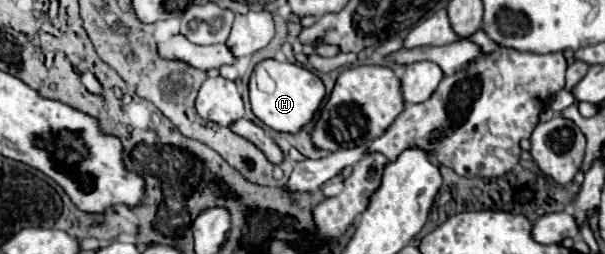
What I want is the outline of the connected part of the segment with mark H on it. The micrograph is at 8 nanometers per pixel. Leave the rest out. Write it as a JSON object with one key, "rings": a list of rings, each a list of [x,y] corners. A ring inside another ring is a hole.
{"rings":[[[264,59],[254,67],[250,75],[248,91],[250,91],[250,103],[254,115],[268,127],[288,133],[296,133],[300,131],[302,125],[312,121],[318,105],[324,99],[324,85],[314,73],[310,73],[302,65],[288,61],[282,63],[276,59]]]}

